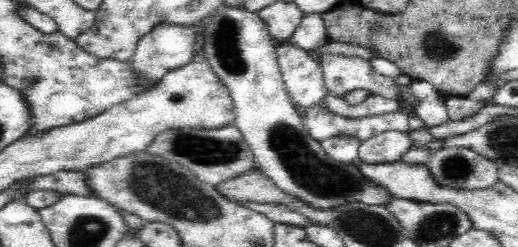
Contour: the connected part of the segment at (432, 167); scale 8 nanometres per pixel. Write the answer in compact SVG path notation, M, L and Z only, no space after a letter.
M461 147L443 148L441 151L435 151L425 165L429 168L429 174L437 181L437 184L457 191L488 189L499 182L495 163L471 149Z

